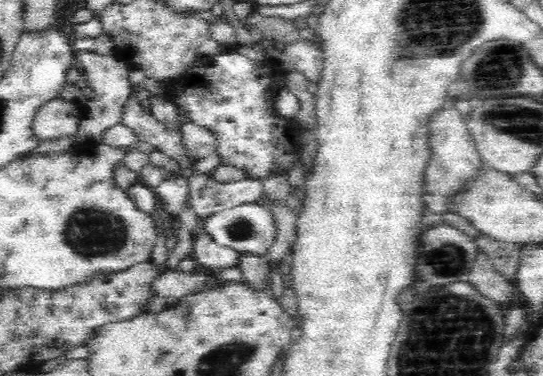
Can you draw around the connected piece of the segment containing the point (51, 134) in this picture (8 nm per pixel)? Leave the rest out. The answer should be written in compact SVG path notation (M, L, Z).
M55 98L38 108L33 122L33 131L41 141L77 137L78 122L83 112L82 104Z

